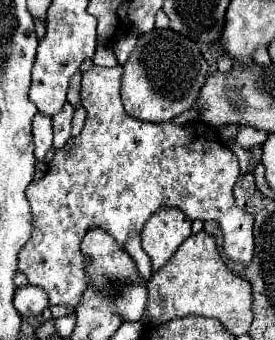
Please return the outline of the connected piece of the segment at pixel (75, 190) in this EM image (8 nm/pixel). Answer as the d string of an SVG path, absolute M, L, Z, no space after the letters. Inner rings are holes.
M121 64L113 68L93 66L83 74L81 96L87 110L85 126L79 136L71 138L61 150L55 152L53 160L47 166L47 174L39 180L33 180L27 188L27 198L35 216L35 224L31 240L19 252L19 272L23 272L33 286L41 286L47 292L49 304L77 308L77 304L81 302L81 296L89 286L81 240L91 228L101 228L109 232L115 242L125 250L125 244L135 234L141 234L145 222L163 206L179 208L191 220L219 222L223 234L227 236L225 254L231 260L243 264L253 258L253 216L237 210L231 192L239 176L237 156L225 146L219 132L209 124L201 124L201 120L179 126L173 122L149 124L129 116L121 104L121 76Z

